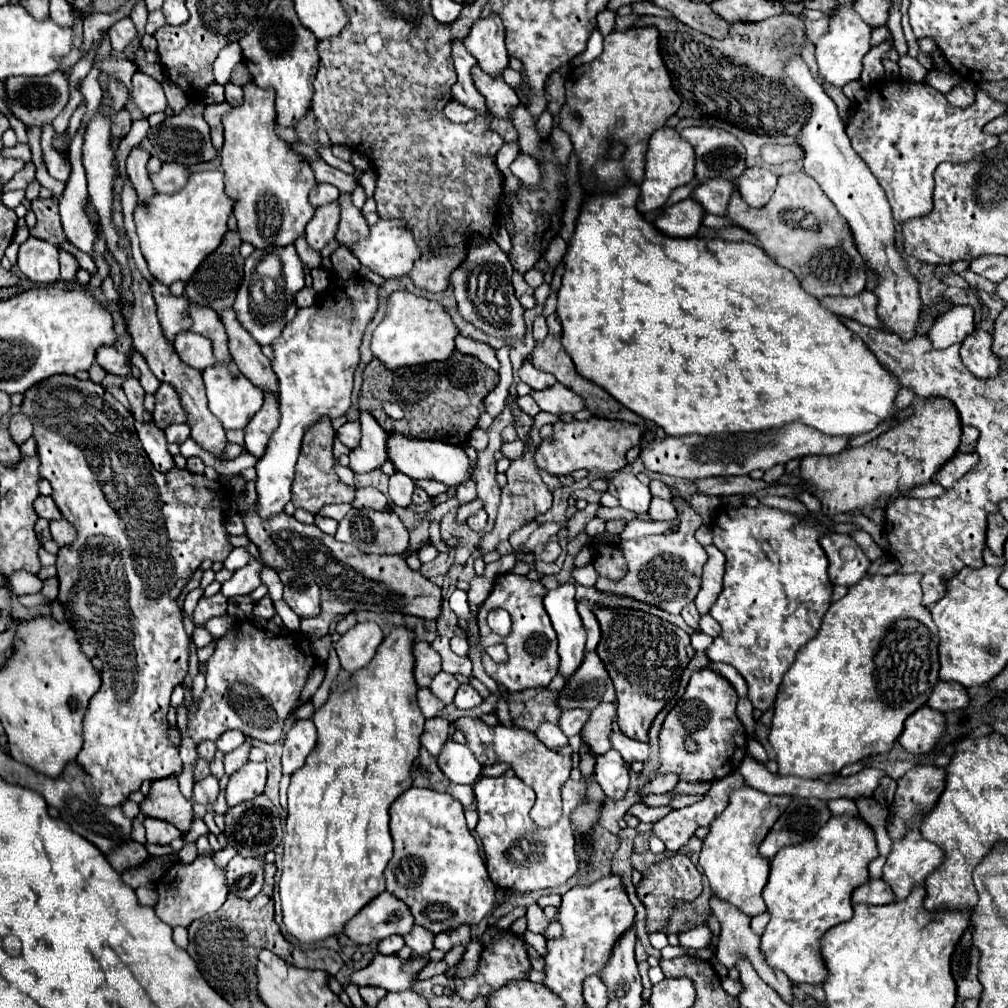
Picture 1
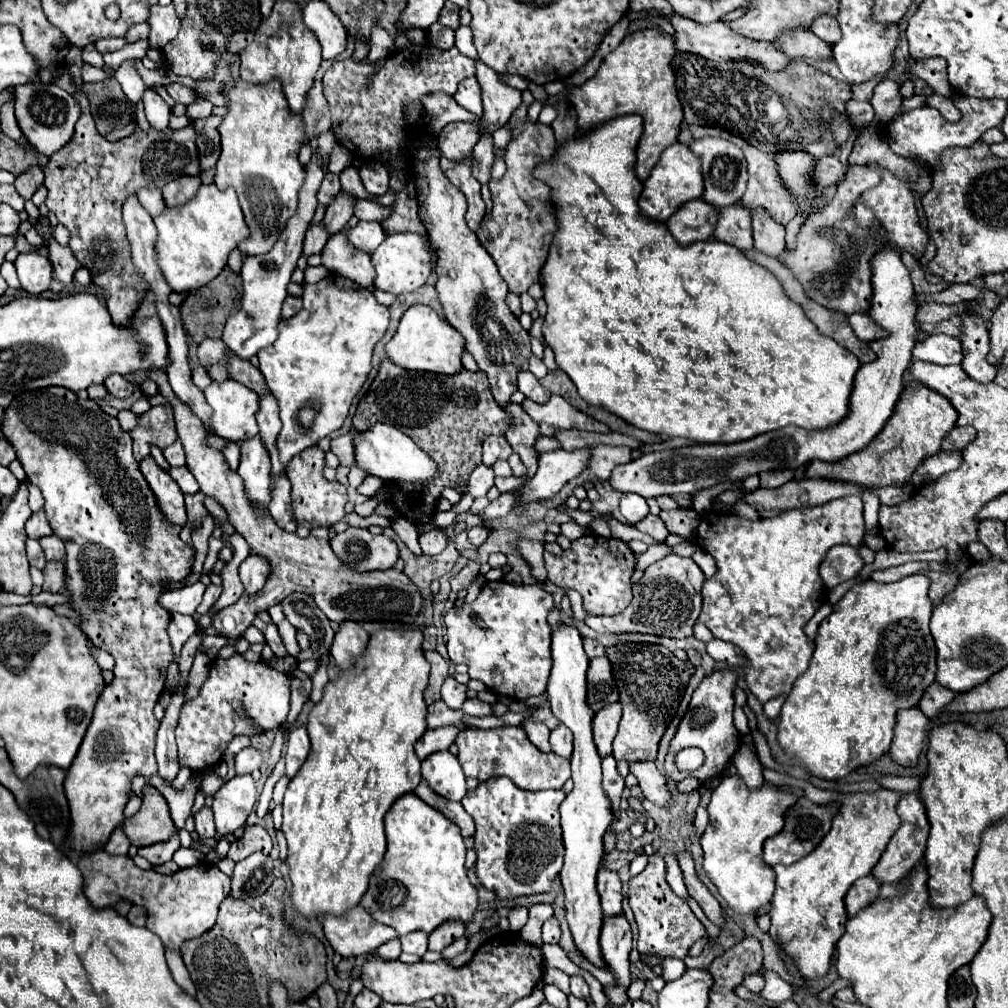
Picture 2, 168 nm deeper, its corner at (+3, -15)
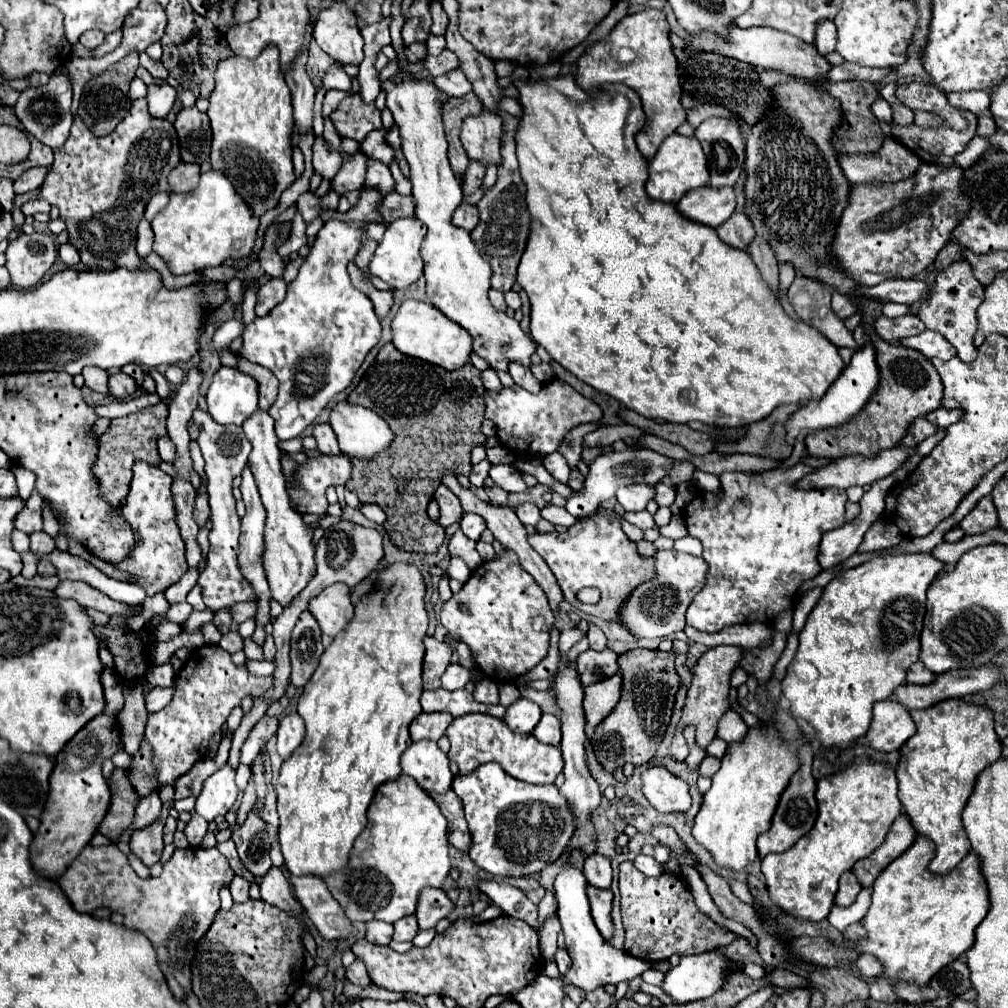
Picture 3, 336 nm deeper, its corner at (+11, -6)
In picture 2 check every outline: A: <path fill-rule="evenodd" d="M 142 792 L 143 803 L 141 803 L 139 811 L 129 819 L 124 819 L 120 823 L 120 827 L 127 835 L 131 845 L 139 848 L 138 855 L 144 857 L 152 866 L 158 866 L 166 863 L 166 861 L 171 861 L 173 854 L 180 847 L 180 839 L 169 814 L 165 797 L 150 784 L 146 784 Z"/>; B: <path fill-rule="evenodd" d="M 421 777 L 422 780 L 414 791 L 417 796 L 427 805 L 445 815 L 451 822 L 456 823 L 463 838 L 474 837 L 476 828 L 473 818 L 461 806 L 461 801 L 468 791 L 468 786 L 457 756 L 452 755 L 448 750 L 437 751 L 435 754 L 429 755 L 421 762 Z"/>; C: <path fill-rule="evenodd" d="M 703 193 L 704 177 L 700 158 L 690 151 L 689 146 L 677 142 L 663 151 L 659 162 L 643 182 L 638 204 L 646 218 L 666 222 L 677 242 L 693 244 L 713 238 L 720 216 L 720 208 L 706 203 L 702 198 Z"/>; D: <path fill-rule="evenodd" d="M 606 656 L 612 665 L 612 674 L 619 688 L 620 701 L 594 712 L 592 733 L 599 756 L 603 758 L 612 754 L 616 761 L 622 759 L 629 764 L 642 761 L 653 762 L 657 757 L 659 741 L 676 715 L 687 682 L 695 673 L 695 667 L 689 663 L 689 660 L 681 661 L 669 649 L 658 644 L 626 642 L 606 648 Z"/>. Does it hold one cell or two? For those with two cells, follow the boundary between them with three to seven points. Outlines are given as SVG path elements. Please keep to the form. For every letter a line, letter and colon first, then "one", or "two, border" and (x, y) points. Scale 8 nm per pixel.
A: two, border (176, 833), (173, 833), (165, 840), (152, 842), (139, 848)
B: two, border (422, 780), (441, 797), (460, 802)
C: two, border (701, 198), (685, 202), (666, 222)
D: two, border (620, 701), (621, 716), (611, 743), (612, 753)

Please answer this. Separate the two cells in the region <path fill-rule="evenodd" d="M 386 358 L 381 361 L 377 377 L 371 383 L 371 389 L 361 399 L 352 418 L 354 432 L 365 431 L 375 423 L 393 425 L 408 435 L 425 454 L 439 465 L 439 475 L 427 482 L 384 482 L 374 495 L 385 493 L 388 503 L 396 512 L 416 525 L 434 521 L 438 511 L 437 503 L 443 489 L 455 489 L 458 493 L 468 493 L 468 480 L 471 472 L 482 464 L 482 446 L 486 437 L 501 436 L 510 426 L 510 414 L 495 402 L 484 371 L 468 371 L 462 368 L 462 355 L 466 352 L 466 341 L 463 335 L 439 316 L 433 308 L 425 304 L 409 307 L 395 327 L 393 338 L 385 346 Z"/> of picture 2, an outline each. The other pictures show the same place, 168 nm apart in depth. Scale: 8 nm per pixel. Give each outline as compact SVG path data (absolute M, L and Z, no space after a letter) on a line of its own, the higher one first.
M425 304L409 307L395 327L393 338L385 346L386 358L407 370L442 375L456 375L462 371L462 355L466 352L463 335Z
M384 358L378 372L377 377L371 383L371 389L361 399L353 415L353 431L365 431L375 423L393 425L408 435L425 454L429 455L435 466L439 465L439 475L436 474L435 478L427 480L425 483L384 482L384 487L380 487L374 496L377 497L377 495L385 493L388 497L388 503L394 506L396 512L415 526L428 523L428 521L432 522L436 511L438 511L437 503L443 489L455 489L460 494L468 493L469 476L477 466L482 464L483 441L486 437L504 435L510 426L510 414L495 402L487 374L484 374L484 371L471 372L462 368L462 371L456 375L442 375L407 370L393 363L389 358Z

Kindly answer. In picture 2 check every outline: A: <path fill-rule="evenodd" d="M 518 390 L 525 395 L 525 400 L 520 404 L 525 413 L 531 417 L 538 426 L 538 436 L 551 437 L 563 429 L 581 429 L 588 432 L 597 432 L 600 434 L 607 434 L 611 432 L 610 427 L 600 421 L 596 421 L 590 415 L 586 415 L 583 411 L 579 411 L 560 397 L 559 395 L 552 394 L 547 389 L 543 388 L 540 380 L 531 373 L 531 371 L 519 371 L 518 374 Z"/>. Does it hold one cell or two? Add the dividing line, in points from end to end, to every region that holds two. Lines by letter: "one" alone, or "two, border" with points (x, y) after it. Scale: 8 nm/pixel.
A: two, border (552, 394), (542, 403), (528, 397), (525, 398)

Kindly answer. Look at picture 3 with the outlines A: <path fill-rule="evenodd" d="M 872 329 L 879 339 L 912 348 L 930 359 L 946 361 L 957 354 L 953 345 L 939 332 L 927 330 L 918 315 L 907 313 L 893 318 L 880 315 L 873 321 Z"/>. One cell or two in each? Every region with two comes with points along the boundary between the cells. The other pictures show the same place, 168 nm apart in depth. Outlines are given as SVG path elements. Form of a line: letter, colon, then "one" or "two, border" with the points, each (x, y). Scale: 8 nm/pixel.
A: two, border (925, 328), (917, 335), (903, 337), (899, 342)

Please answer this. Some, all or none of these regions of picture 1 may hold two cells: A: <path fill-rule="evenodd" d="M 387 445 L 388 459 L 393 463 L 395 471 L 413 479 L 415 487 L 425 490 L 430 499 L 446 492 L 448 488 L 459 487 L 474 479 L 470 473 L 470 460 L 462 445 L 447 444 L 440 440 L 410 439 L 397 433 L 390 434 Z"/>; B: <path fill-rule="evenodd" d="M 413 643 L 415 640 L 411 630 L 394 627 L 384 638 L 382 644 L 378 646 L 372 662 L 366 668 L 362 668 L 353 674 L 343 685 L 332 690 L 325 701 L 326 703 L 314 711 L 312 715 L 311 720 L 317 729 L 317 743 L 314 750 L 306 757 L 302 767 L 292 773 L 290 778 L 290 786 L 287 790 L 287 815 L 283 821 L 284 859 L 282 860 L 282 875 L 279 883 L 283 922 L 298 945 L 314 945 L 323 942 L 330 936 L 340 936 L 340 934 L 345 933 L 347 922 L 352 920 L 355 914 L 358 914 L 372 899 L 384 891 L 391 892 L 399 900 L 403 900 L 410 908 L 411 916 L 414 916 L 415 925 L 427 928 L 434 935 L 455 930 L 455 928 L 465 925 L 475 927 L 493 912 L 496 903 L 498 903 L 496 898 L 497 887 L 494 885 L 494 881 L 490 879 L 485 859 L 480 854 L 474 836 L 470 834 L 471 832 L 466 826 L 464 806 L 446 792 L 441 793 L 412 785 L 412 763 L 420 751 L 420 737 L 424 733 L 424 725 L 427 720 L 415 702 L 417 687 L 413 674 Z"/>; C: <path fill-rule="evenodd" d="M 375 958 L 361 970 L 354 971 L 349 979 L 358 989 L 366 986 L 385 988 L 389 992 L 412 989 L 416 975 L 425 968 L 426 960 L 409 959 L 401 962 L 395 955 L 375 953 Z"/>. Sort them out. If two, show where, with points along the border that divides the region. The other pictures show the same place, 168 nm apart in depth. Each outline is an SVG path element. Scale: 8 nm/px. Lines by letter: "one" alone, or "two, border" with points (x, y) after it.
A: two, border (413, 479), (434, 479), (440, 481), (447, 488)
B: two, border (413, 785), (388, 808), (388, 829), (393, 852), (383, 869), (385, 890)
C: one

